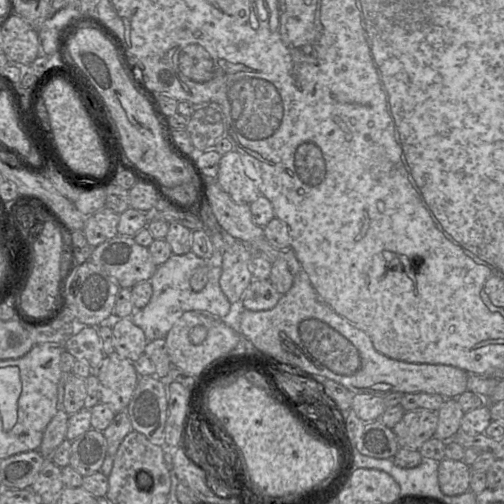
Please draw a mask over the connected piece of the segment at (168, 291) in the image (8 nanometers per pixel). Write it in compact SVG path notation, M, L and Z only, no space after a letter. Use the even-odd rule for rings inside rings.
M190 251L184 255L172 254L165 263L158 266L150 279L153 287L150 301L142 309L135 309L130 317L132 322L143 330L148 342L165 338L175 322L187 311L207 311L214 317L220 318L228 315L232 304L219 284L222 274L221 266L210 268L207 284L201 291L196 292L190 286L190 278L194 271L207 264L208 260Z

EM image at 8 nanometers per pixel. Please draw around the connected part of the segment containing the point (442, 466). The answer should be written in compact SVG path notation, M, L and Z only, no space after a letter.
M443 459L438 466L438 484L443 494L457 496L470 488L471 468L464 461Z

